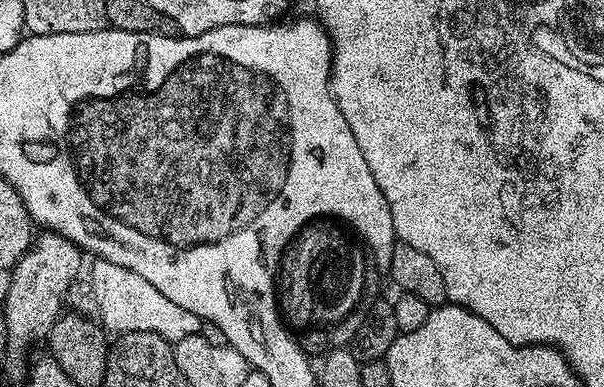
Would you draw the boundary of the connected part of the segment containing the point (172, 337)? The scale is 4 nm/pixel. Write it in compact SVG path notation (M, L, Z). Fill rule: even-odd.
M102 258L92 264L94 266L89 270L89 282L93 285L93 294L101 312L100 321L106 331L113 331L114 334L153 331L174 344L187 336L200 333L201 319L173 304L163 292L159 292L159 288L143 280L139 272L131 272L131 268L119 268L119 264L111 264Z

